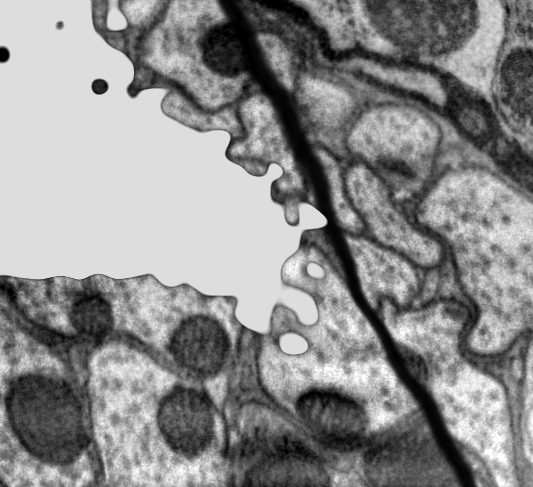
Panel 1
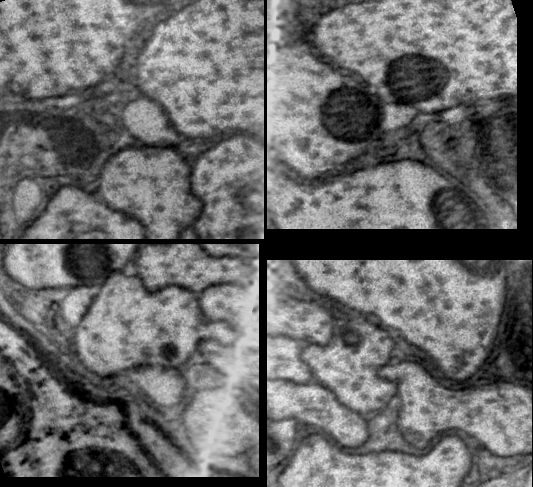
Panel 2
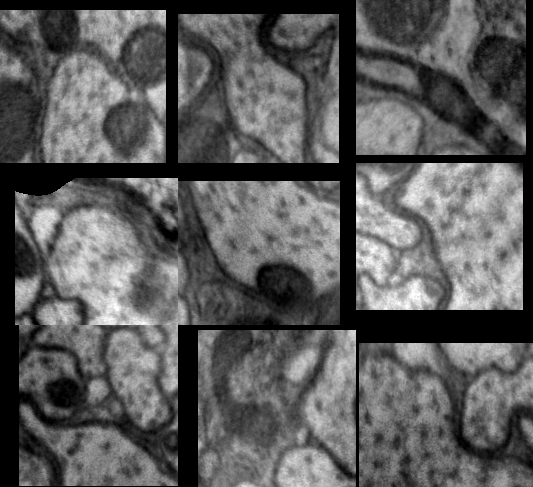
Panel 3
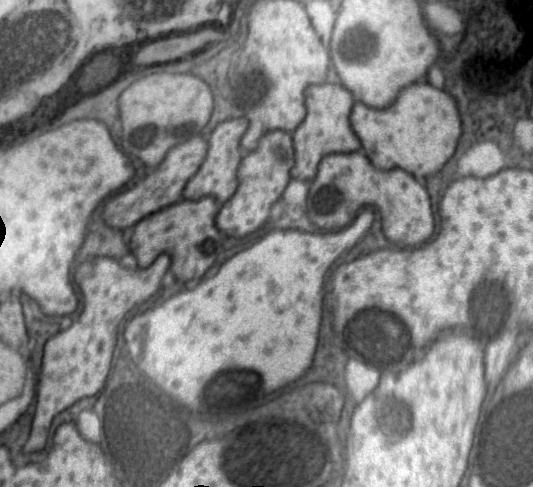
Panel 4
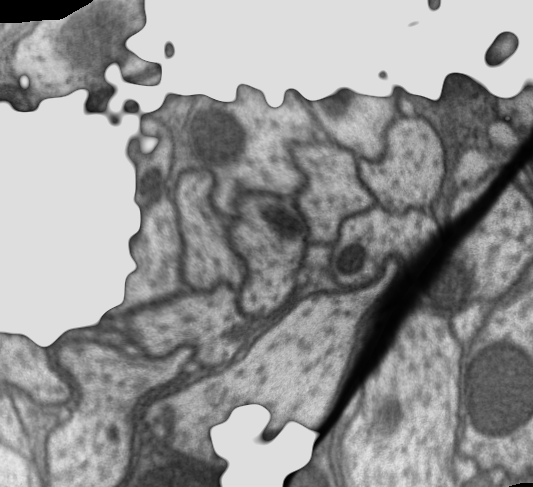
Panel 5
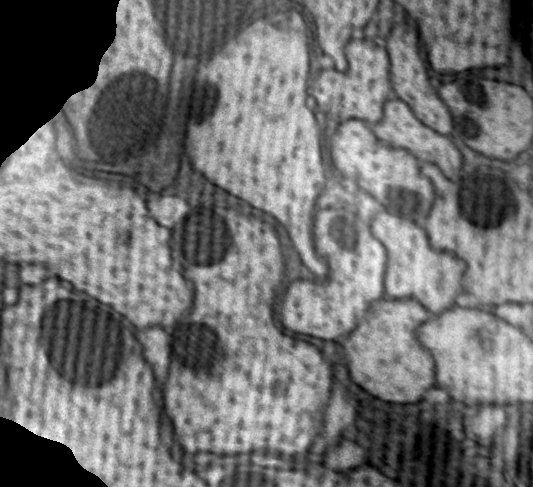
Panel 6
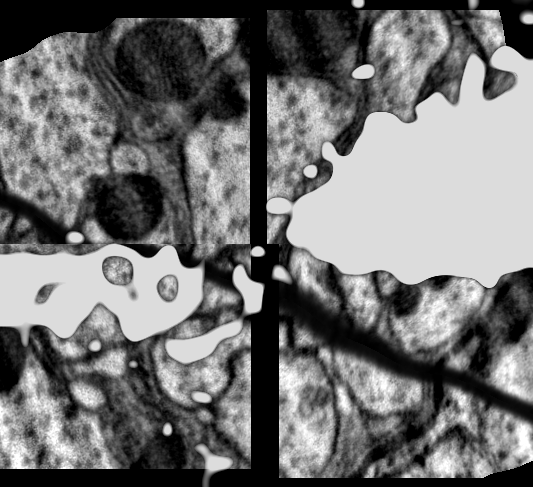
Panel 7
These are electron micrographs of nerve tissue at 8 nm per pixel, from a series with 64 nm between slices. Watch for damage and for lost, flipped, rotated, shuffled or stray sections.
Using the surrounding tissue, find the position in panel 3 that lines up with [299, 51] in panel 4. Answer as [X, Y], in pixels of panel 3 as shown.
[80, 262]

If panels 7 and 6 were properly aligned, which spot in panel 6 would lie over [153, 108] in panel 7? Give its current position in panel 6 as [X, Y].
[151, 160]

